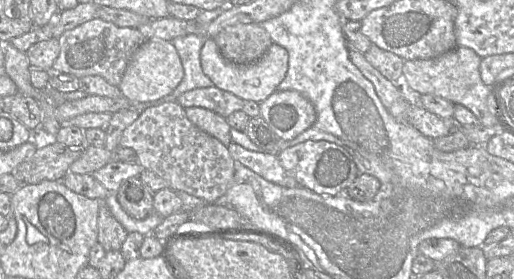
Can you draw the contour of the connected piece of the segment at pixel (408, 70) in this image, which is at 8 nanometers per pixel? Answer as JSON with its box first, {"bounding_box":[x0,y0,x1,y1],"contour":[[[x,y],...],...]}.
{"bounding_box":[402,46,498,126],"contour":[[[456,46],[454,49],[431,59],[405,60],[402,73],[409,86],[419,95],[432,94],[471,110],[484,126],[498,122],[495,87],[487,86],[480,75],[482,58],[472,49]]]}

